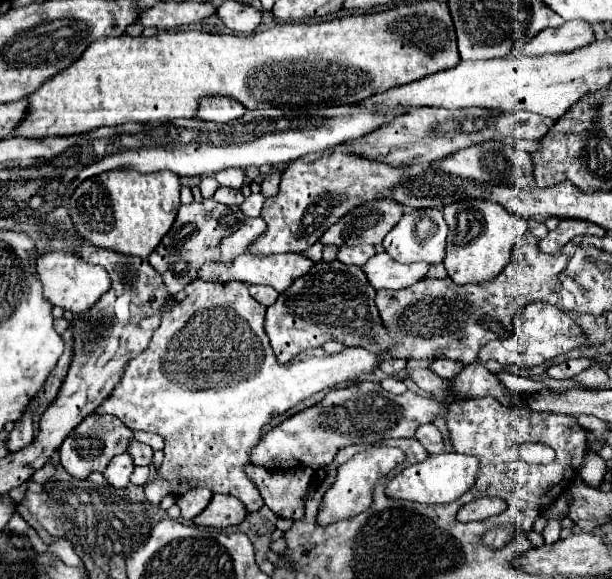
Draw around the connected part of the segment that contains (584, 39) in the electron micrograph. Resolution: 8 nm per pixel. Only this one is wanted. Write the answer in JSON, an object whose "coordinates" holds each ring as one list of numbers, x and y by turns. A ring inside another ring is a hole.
{"coordinates":[[566,21,558,29,540,31,530,43,514,49,510,55,546,55,546,53,568,53,594,41,594,29,586,21]]}

